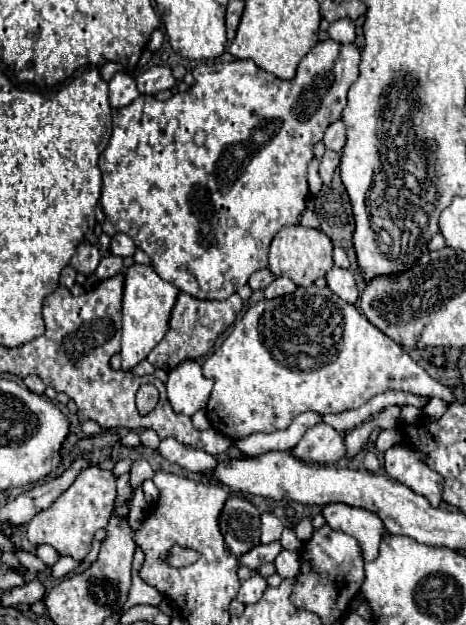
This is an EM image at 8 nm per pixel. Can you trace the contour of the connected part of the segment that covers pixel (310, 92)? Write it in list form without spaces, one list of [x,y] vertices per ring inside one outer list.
[[[334,40],[318,42],[300,62],[298,72],[292,80],[284,82],[264,70],[260,70],[252,60],[234,60],[234,62],[214,62],[214,64],[198,64],[192,72],[196,82],[190,90],[172,96],[170,100],[156,100],[154,96],[138,96],[130,106],[112,110],[112,136],[106,150],[100,156],[100,172],[102,172],[102,208],[116,226],[118,232],[128,234],[138,248],[142,248],[150,260],[156,274],[172,282],[178,290],[202,298],[202,300],[226,300],[230,294],[238,292],[248,278],[268,266],[268,246],[274,234],[282,226],[294,226],[300,220],[300,214],[306,206],[308,184],[306,184],[306,166],[312,160],[312,148],[324,138],[326,128],[340,120],[342,110],[346,108],[346,94],[350,86],[356,82],[360,70],[360,48],[356,44],[340,44]]]

